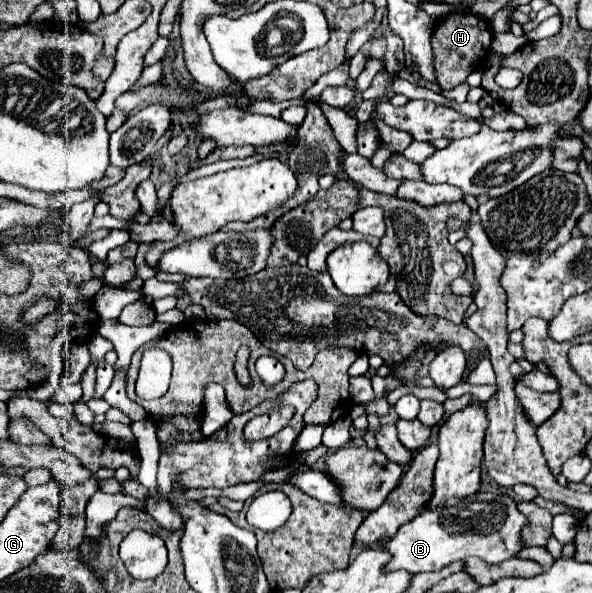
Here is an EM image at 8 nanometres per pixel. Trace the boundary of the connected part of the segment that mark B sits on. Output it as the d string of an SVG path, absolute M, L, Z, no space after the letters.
M480 491L464 499L452 499L444 507L424 511L416 519L404 523L398 533L382 545L382 549L392 555L384 571L404 569L412 575L438 571L440 567L470 555L480 557L486 563L502 563L522 549L520 529L524 525L524 515L518 511L516 501L508 495Z

